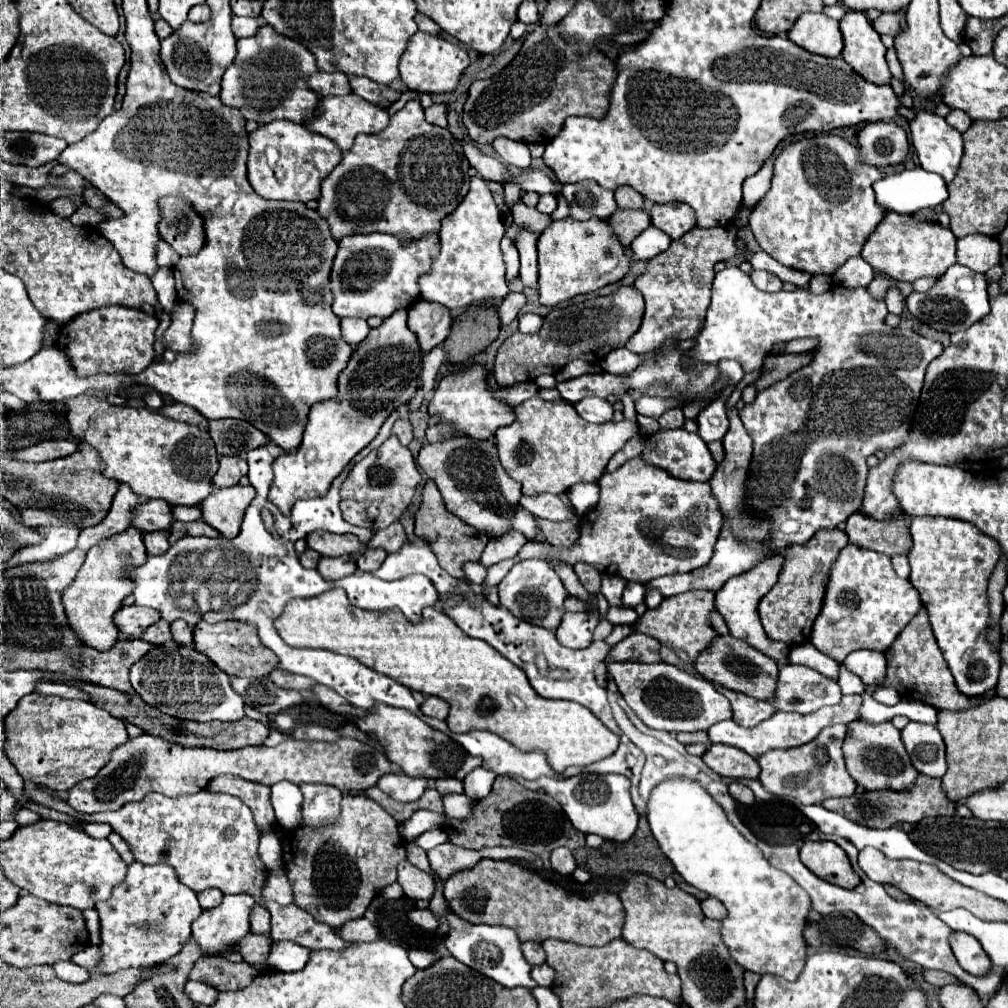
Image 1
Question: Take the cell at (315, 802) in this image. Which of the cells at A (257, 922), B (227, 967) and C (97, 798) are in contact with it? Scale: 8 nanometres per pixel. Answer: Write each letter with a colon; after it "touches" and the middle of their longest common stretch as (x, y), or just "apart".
A: apart
B: apart
C: touches (324, 784)

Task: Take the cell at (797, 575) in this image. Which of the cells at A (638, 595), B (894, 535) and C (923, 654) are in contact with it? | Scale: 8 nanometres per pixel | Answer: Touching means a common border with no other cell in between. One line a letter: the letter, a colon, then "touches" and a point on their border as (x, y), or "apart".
A: apart
B: touches (847, 535)
C: apart

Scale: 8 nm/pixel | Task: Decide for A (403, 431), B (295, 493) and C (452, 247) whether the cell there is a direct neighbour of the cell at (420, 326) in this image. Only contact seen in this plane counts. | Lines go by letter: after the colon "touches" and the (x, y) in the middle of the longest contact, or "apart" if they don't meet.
A: apart
B: touches (413, 333)
C: touches (437, 303)

